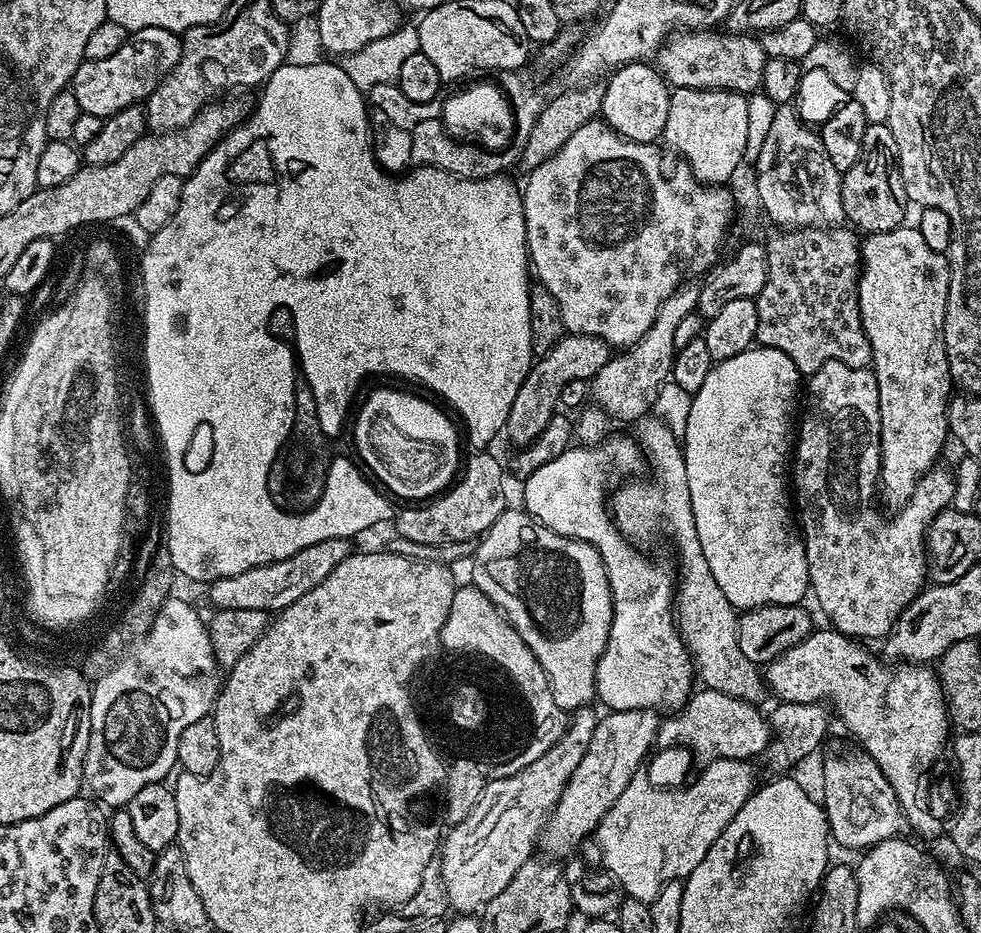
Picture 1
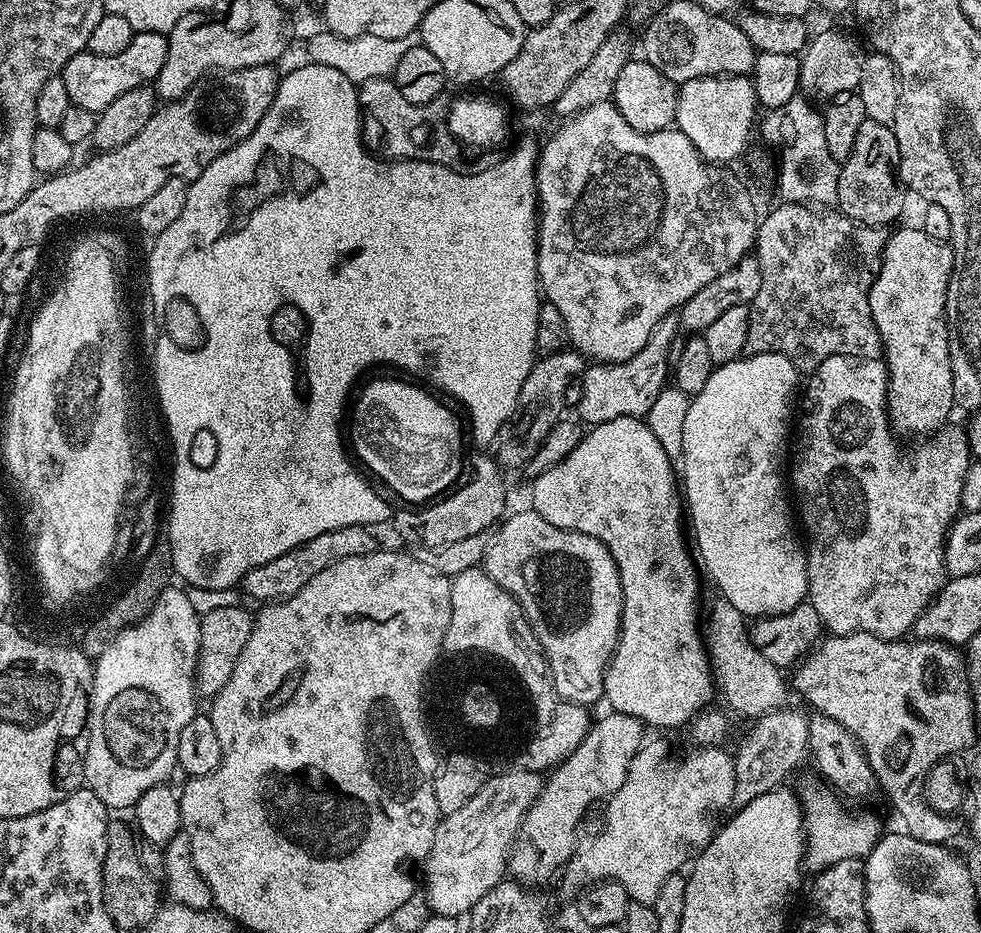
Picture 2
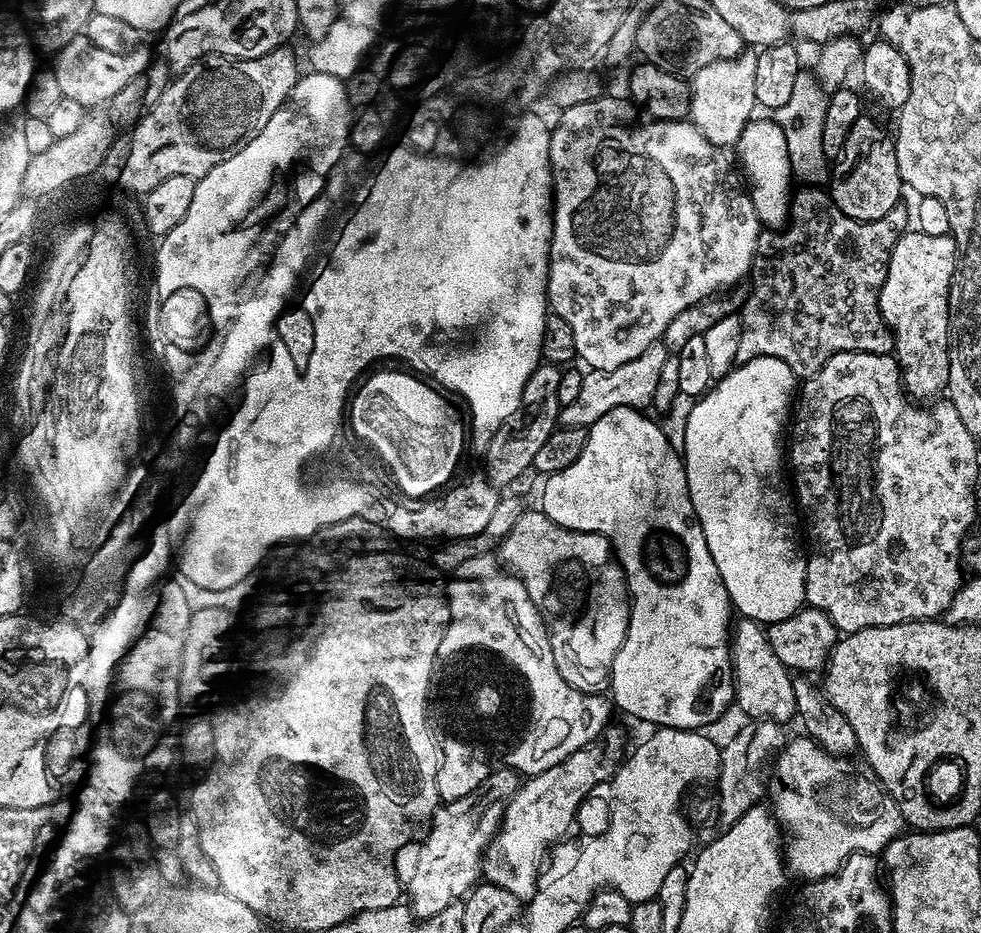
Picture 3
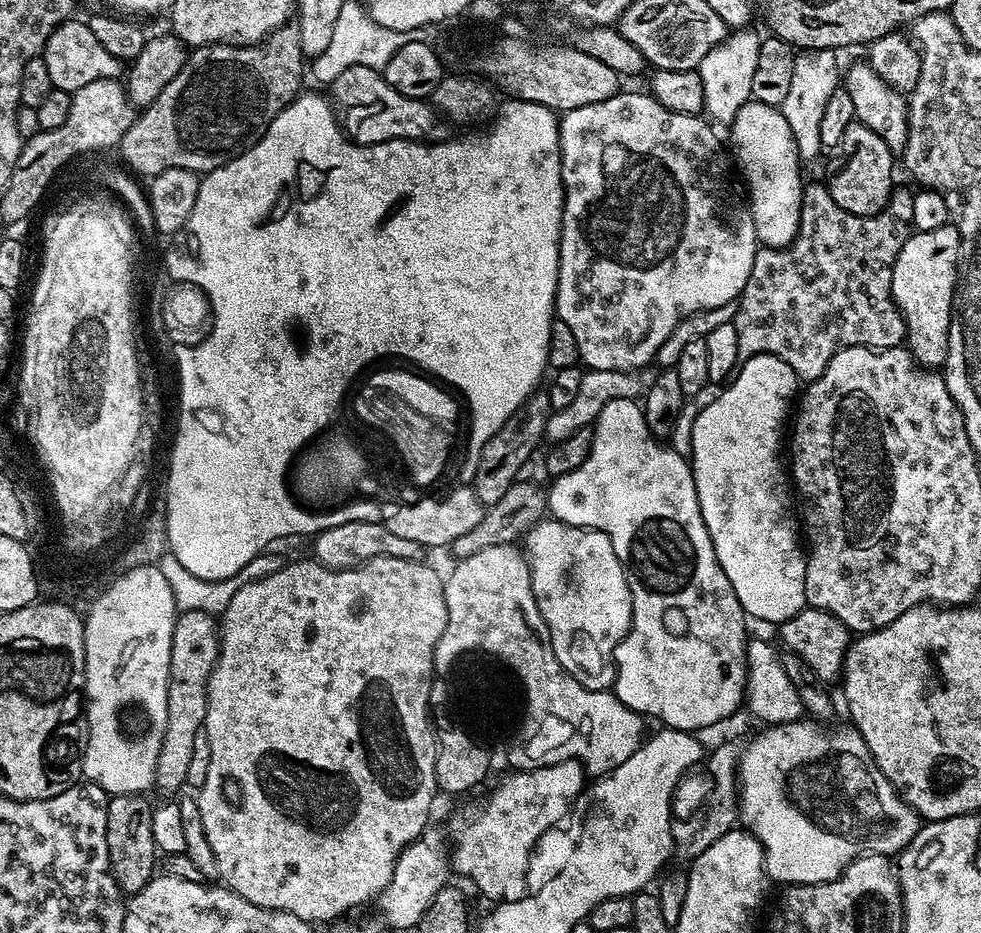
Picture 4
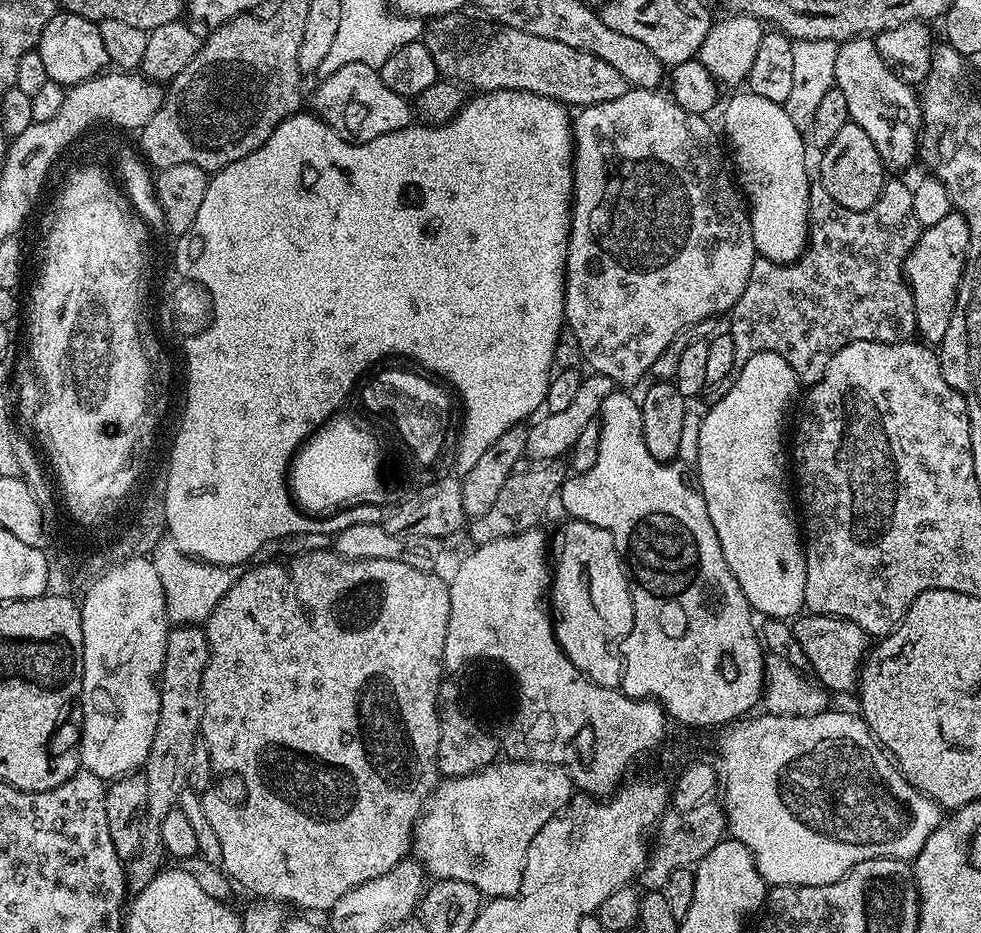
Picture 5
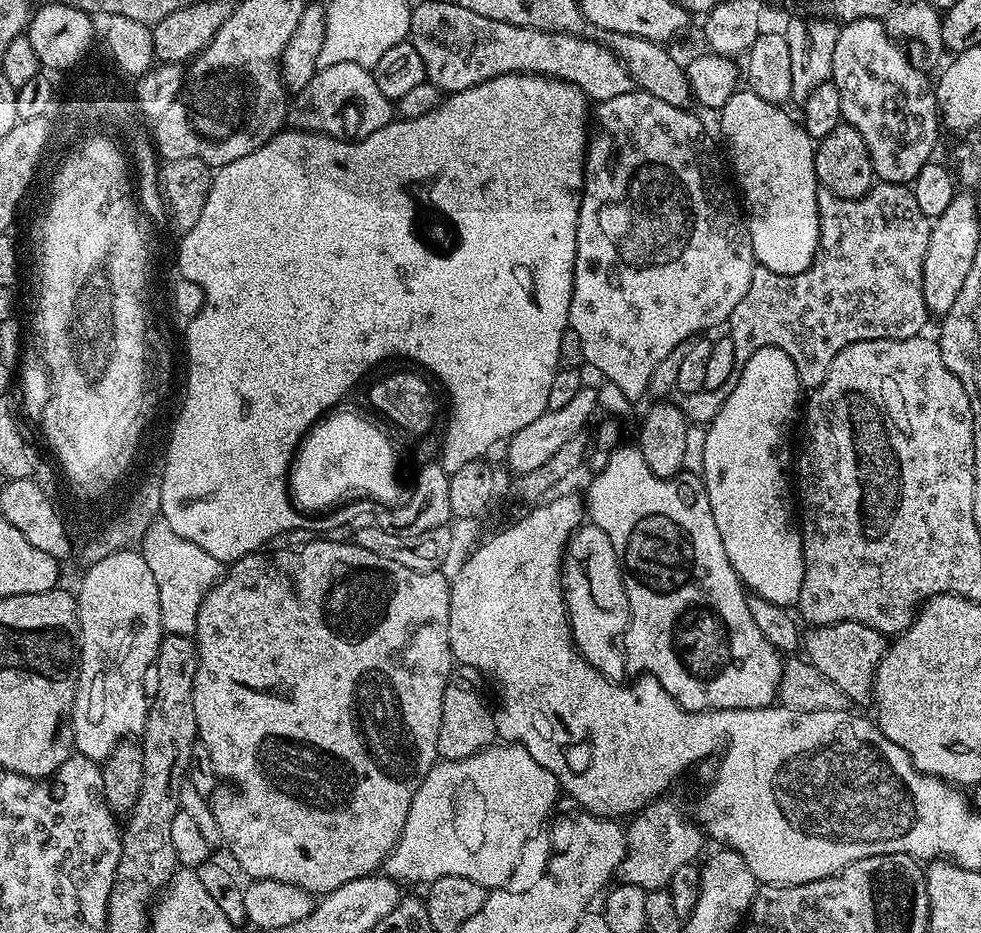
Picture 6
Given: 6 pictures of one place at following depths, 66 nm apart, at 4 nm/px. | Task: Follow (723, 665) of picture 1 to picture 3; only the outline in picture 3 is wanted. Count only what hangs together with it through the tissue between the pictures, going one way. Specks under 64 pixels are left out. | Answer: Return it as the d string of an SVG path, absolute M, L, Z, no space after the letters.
M740 618L735 621L730 643L732 645L732 681L736 684L735 707L737 709L740 707L748 715L745 717L757 720L788 722L788 719L793 719L796 716L794 686L792 685L793 673L782 662L778 662L778 654L774 654L774 650L770 650L767 631L757 620Z

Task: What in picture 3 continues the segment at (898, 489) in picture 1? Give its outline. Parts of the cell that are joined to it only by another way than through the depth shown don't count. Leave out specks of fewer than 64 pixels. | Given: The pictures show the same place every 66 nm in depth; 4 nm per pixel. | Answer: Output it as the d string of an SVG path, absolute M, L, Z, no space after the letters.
M909 230L902 238L898 238L898 242L890 254L886 282L882 282L880 291L880 313L886 326L892 329L892 347L896 361L900 363L902 387L916 402L931 401L933 398L939 397L948 386L950 378L948 299L955 269L956 243L950 234L935 236L919 230Z

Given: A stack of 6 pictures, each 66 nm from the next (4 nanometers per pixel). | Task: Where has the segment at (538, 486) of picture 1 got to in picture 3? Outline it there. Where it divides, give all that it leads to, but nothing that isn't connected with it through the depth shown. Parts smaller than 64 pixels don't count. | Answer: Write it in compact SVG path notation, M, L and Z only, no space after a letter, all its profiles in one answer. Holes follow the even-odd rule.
M614 406L614 410L609 410L606 414L602 414L602 418L598 418L598 422L590 425L588 430L588 437L586 438L586 446L582 446L582 454L578 454L578 458L574 462L570 462L570 466L566 466L566 470L561 472L553 472L547 477L548 480L544 484L544 489L540 492L539 507L547 514L551 520L558 522L558 526L566 526L570 530L582 530L583 532L593 532L594 534L602 534L612 544L612 551L617 560L620 561L620 567L624 570L624 582L628 586L628 595L630 597L630 607L628 609L628 633L622 642L622 646L618 650L618 654L614 658L614 666L612 667L612 683L610 685L610 700L617 709L620 708L628 716L633 716L636 720L645 720L646 723L652 724L656 728L690 728L693 730L707 729L707 724L712 724L724 711L729 707L730 709L734 704L734 697L736 694L736 684L732 681L732 645L730 637L734 627L734 609L732 607L732 599L730 594L726 594L726 586L722 582L722 574L718 574L718 566L714 566L714 558L710 558L710 546L706 546L706 538L702 534L702 526L700 520L694 514L694 502L690 502L690 490L686 482L686 470L684 469L684 458L681 453L676 452L674 446L667 441L666 434L663 433L661 425L655 420L652 421L648 417L647 411L639 408L631 408L630 406ZM708 687L712 687L712 696L704 696L704 691Z

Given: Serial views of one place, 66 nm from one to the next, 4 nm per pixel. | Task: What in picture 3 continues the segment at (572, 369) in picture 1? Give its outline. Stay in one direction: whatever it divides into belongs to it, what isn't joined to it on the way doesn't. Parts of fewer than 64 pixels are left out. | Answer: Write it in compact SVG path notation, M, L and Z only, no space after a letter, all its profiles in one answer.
M540 363L534 370L534 374L530 374L530 378L522 390L518 410L514 410L514 414L510 414L510 418L506 418L506 422L502 422L502 426L498 426L498 434L494 434L494 438L490 438L488 449L482 453L482 460L484 460L482 472L496 489L504 490L507 484L514 483L524 471L529 471L532 468L534 454L538 454L538 449L546 443L546 438L550 438L550 434L555 432L560 424L561 407L558 402L560 373L561 369L557 365Z

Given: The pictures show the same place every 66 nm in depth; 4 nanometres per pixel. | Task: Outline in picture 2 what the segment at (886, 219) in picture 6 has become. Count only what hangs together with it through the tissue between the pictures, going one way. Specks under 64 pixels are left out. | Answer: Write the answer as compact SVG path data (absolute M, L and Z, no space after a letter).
M787 202L779 205L768 217L759 221L756 229L756 243L754 245L754 255L758 262L759 269L762 270L762 287L758 289L758 294L754 294L752 303L748 305L750 314L750 326L746 330L746 346L743 350L744 356L757 356L763 352L777 352L782 354L795 366L797 373L811 374L816 371L816 367L826 358L831 356L852 356L855 360L879 360L881 359L884 347L874 326L874 318L870 314L870 290L876 281L876 275L880 269L880 263L884 260L884 247L890 235L887 227L871 228L865 224L854 222L850 217L845 216L839 210L829 210L824 206L809 206L807 204L790 204Z

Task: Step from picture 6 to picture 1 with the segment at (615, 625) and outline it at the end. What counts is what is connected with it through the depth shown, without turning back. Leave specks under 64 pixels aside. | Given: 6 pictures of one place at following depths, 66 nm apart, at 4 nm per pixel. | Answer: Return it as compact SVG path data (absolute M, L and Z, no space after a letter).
M505 508L494 526L479 537L470 557L471 583L495 602L522 642L530 646L544 671L550 700L552 696L553 702L565 714L571 714L578 708L589 707L596 700L596 667L612 625L612 591L606 578L606 566L602 566L600 552L594 546L566 538L542 526L542 522L528 512L516 508Z

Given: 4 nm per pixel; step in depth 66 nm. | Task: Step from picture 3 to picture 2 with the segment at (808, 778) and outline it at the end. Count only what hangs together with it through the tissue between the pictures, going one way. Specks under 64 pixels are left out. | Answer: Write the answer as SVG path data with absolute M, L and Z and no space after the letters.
M827 783L808 784L798 795L804 810L804 835L806 837L806 864L813 873L830 867L846 858L864 858L882 835L876 820L854 820L843 808L841 797Z

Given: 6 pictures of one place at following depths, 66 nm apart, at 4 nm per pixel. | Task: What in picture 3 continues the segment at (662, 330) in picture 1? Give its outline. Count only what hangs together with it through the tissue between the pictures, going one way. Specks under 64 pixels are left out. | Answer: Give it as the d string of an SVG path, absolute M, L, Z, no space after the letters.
M664 343L652 344L634 362L626 362L626 366L618 366L618 370L609 372L584 372L582 378L582 390L570 406L560 409L560 424L565 428L589 428L602 414L614 410L614 406L630 406L631 408L647 409L654 398L654 390L657 389L658 378L661 377L662 366L665 365L669 354Z

